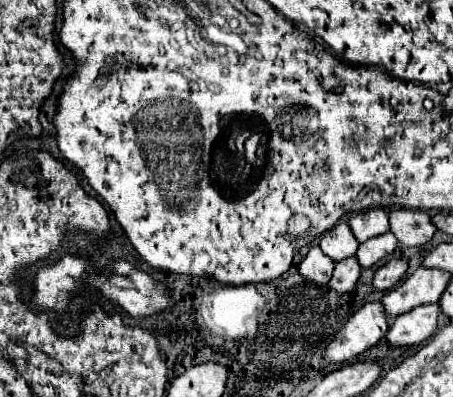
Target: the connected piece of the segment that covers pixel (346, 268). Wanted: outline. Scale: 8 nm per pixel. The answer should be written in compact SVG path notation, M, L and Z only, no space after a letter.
M347 257L347 259L343 259L343 261L337 261L329 285L331 285L339 295L343 295L343 293L349 293L349 291L355 287L359 275L361 275L361 265L359 265L359 261L357 261L355 257Z

